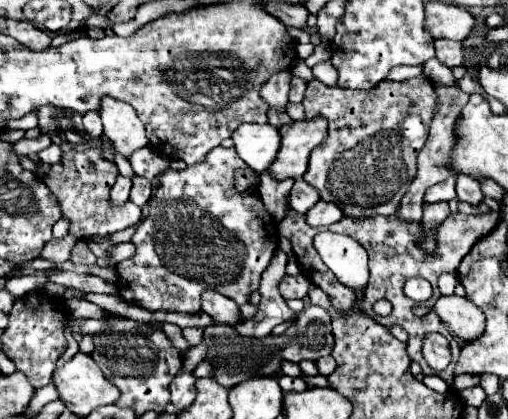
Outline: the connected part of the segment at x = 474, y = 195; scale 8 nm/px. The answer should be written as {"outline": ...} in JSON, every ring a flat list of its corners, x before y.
{"outline":[[457,176,457,198,471,206,477,206,483,202,485,196,483,196,477,180,473,180,469,176]]}

